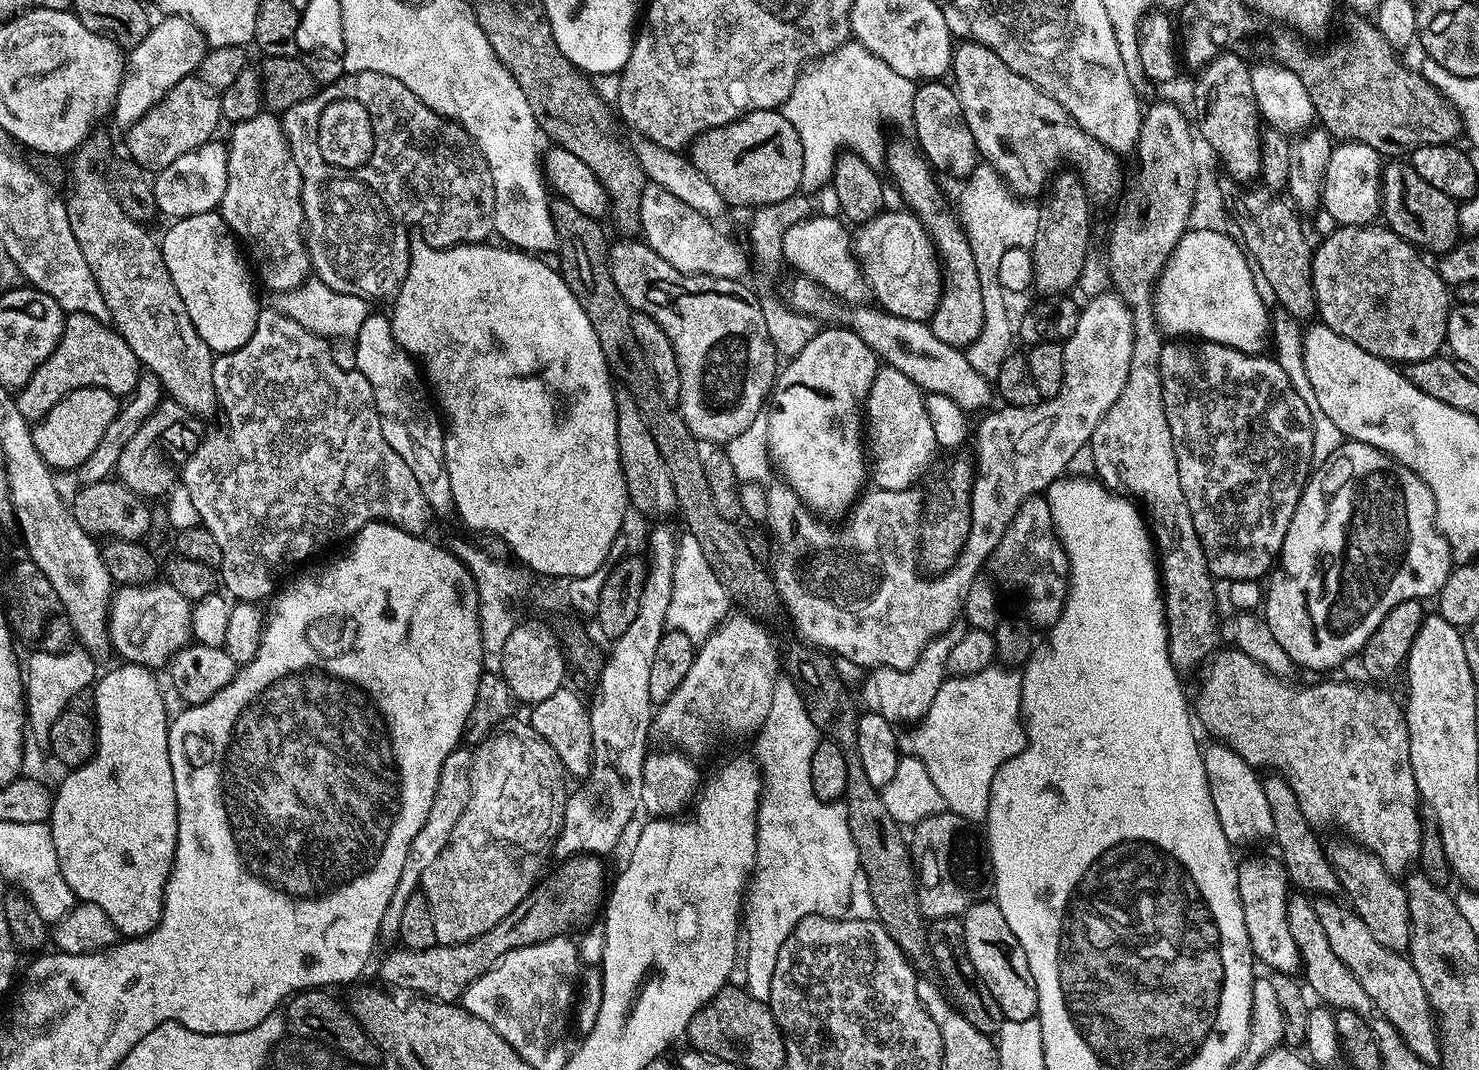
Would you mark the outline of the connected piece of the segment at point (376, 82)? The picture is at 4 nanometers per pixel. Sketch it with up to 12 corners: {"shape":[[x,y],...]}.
{"shape":[[341,75],[362,104],[378,204],[424,210],[432,248],[493,235],[494,178],[456,120],[398,78]]}

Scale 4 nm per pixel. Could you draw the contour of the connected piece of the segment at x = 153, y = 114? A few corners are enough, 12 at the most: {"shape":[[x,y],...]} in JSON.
{"shape":[[179,80],[127,126],[127,155],[161,172],[217,135],[219,95]]}

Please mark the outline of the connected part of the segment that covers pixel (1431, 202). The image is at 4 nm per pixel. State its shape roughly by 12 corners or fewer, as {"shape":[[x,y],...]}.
{"shape":[[1417,172],[1383,173],[1387,227],[1425,253],[1461,243],[1457,201]]}

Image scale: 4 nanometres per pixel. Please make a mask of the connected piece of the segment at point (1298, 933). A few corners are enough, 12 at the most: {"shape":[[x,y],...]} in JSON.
{"shape":[[1307,899],[1288,921],[1313,990],[1336,1010],[1371,1017],[1362,982],[1330,948]]}

